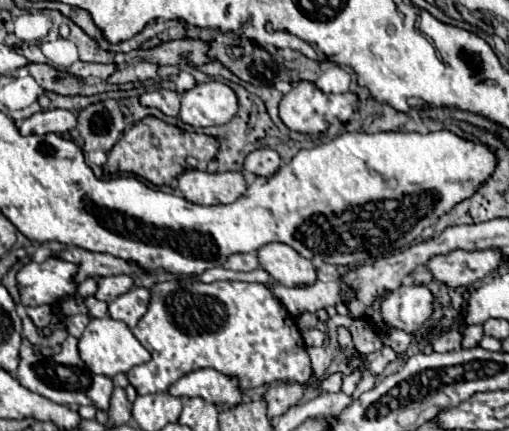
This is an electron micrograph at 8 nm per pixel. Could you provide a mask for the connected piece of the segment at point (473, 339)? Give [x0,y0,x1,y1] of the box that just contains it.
[462,324,484,348]

